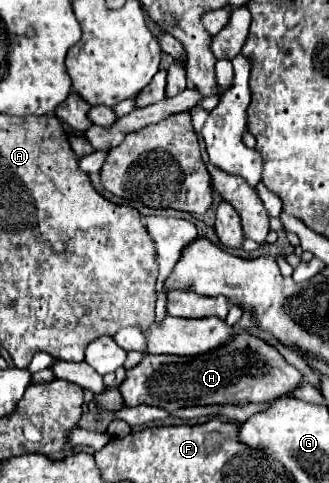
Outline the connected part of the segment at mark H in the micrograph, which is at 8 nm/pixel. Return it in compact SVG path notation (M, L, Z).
M237 330L229 344L205 352L203 356L167 356L167 354L145 354L143 360L127 370L125 382L119 386L127 406L149 404L159 406L167 412L185 406L209 406L209 404L245 404L269 402L291 394L303 384L303 376L293 368L275 346Z

